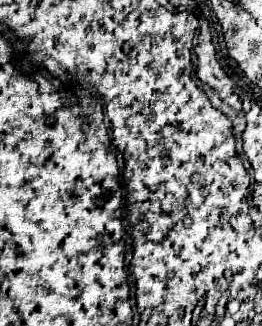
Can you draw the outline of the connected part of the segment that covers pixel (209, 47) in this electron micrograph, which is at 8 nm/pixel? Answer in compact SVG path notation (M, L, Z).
M205 19L200 21L200 31L198 43L195 47L195 54L197 58L196 74L198 78L210 86L232 108L241 111L241 100L233 93L235 83L223 70L217 59L209 23Z

